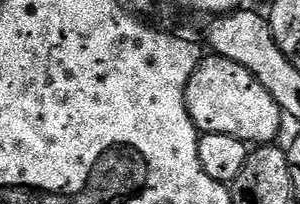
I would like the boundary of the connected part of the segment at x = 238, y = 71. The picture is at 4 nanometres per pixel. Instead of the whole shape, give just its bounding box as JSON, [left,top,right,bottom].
[186,55,284,146]

